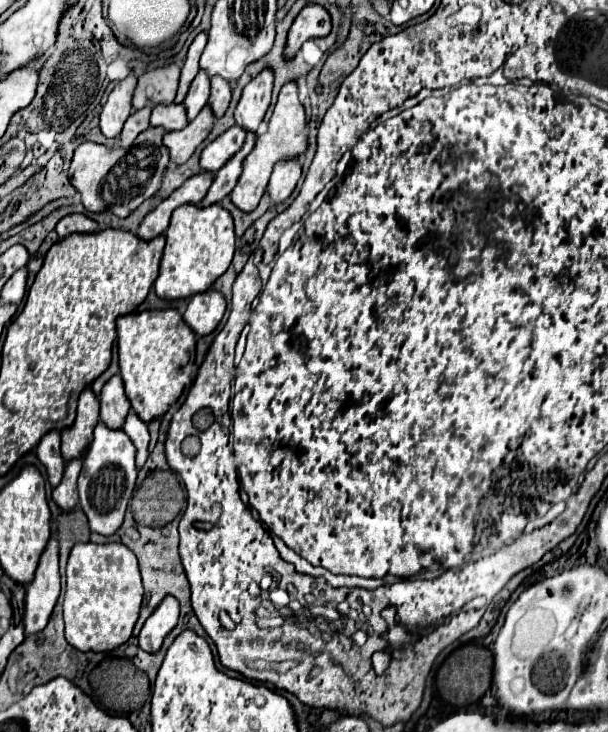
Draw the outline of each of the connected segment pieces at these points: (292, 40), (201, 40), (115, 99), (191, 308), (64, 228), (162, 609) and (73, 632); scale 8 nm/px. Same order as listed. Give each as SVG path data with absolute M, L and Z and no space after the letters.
M311 3L305 5L301 9L301 13L297 15L297 19L293 21L293 27L289 31L287 37L287 47L285 47L285 55L293 57L301 43L309 37L327 37L331 31L331 15L323 5Z
M201 31L197 33L197 37L193 39L191 47L189 47L189 53L187 53L187 59L185 59L185 65L181 69L181 81L179 81L179 89L177 89L177 97L175 97L175 103L181 103L189 91L189 85L191 81L195 79L197 71L199 71L199 59L201 59L201 53L205 49L205 43L207 43L207 31Z
M131 71L123 81L115 85L107 103L101 109L101 131L105 137L117 137L123 129L125 119L133 109L133 91L137 87L137 75Z
M209 289L191 297L187 311L183 313L183 319L197 335L207 335L219 325L223 313L225 313L223 295L215 289Z
M71 213L71 215L65 215L57 227L55 227L59 239L71 235L71 233L93 233L97 231L97 223L93 219L89 219L87 215L83 213Z
M167 595L153 611L153 615L149 615L149 619L145 621L141 633L139 633L139 647L153 653L161 647L163 639L167 637L167 633L175 627L179 619L179 603L177 599L173 599L173 595Z
M79 543L67 561L67 591L63 601L65 639L79 651L111 651L131 637L139 617L143 585L137 557L123 543Z

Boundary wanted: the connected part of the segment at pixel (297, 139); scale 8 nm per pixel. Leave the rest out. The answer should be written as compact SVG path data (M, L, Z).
M285 83L285 87L281 87L279 93L279 101L275 103L273 109L273 117L269 119L269 129L267 133L263 133L261 137L257 137L255 149L245 157L243 161L243 173L235 185L235 189L231 191L231 199L233 203L241 209L241 211L253 211L261 199L261 195L265 193L265 187L269 183L271 171L275 167L277 161L281 161L283 157L293 157L293 155L301 155L307 149L307 133L305 133L305 109L299 101L299 93L297 93L297 83Z

